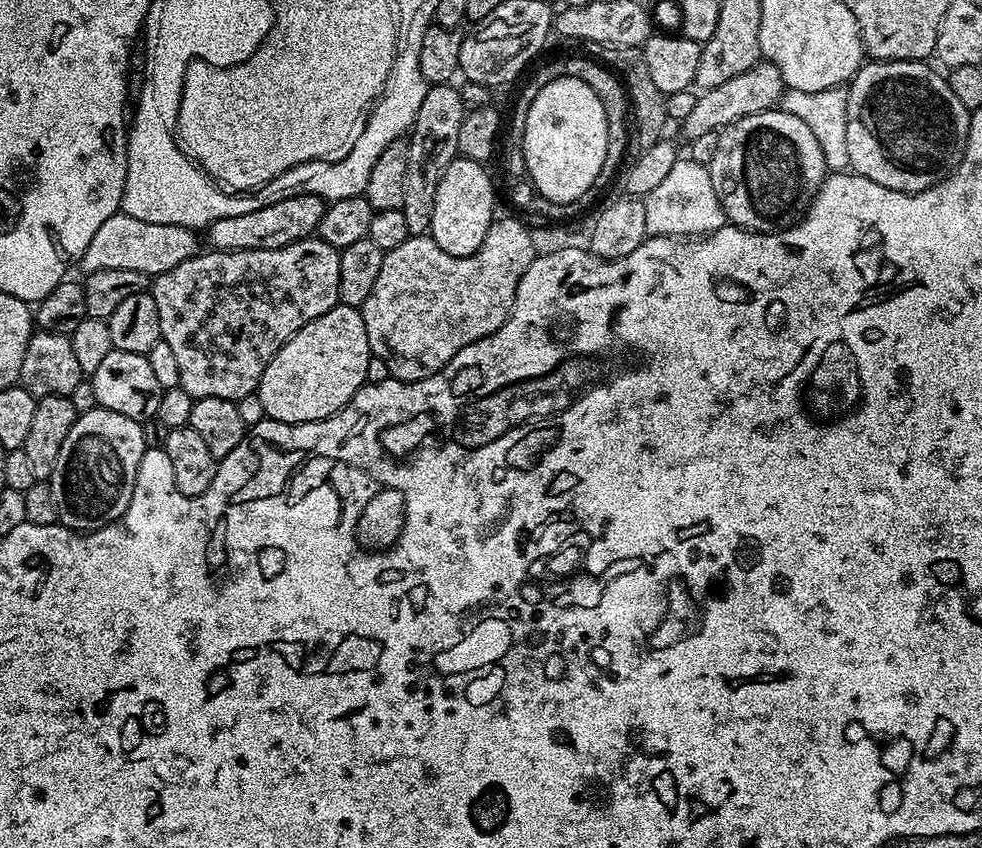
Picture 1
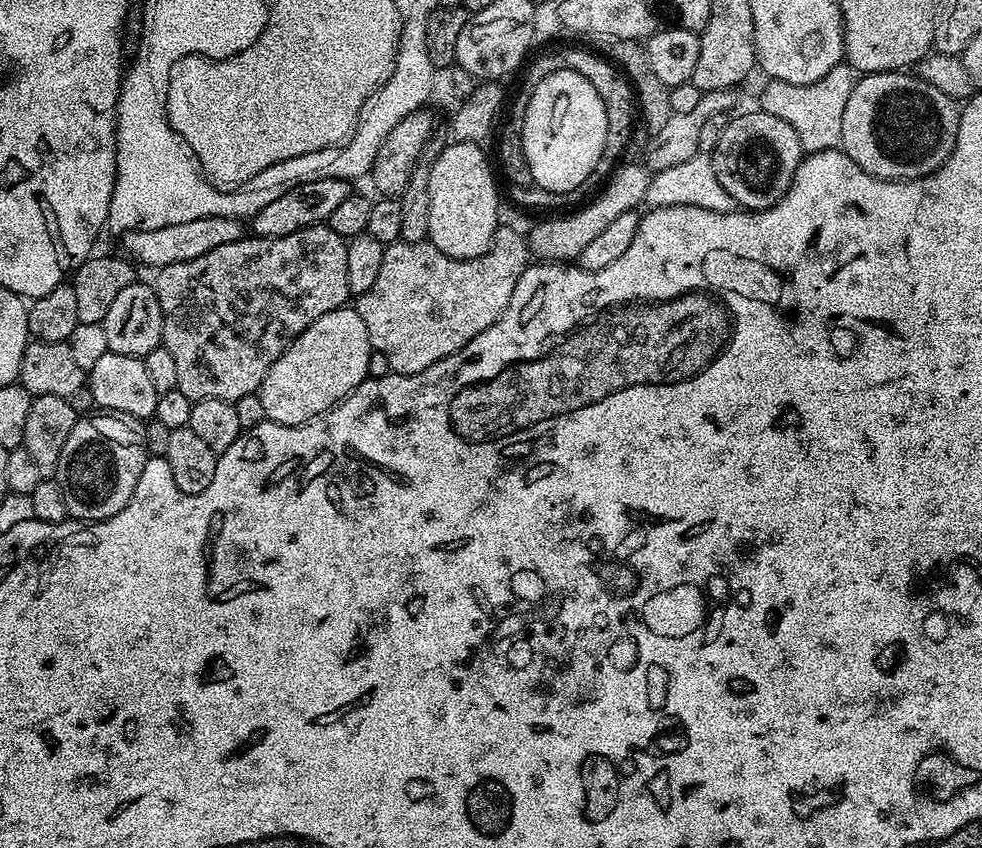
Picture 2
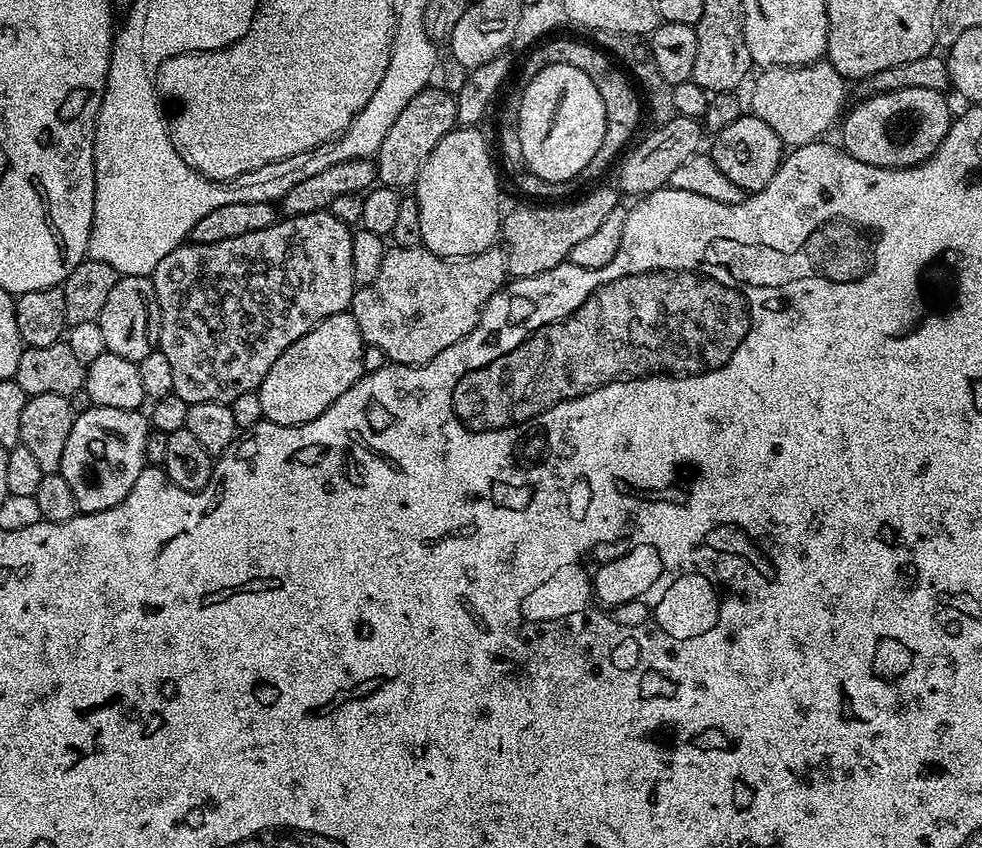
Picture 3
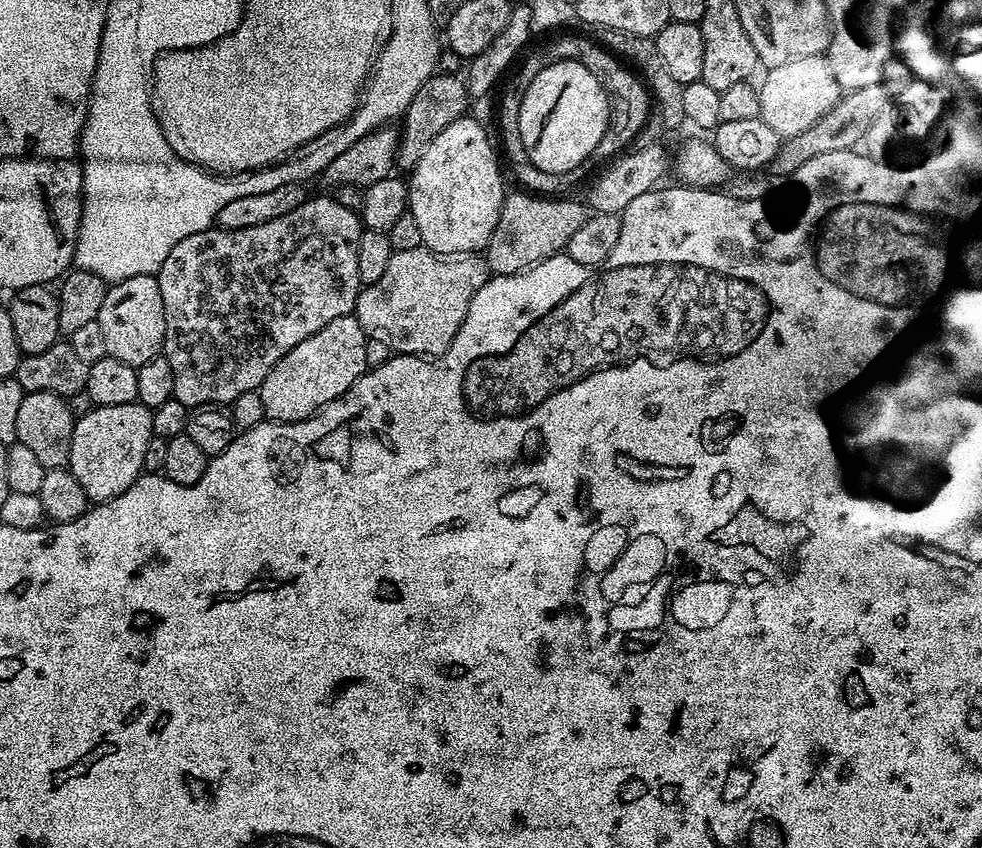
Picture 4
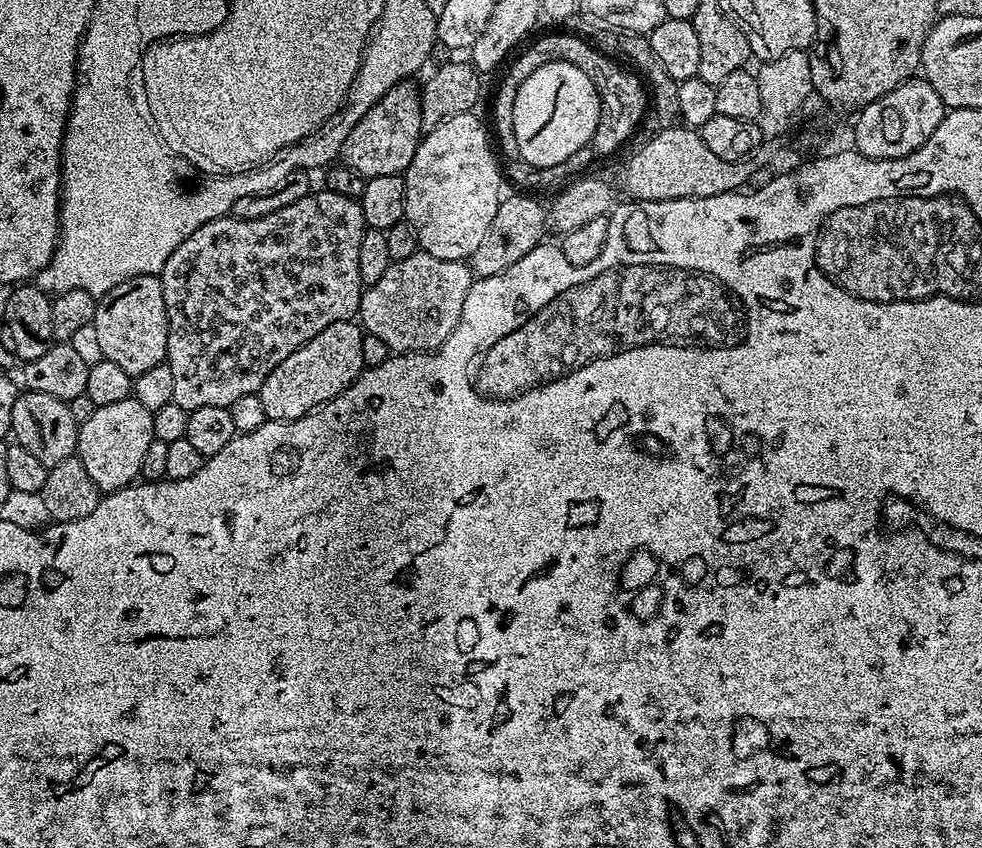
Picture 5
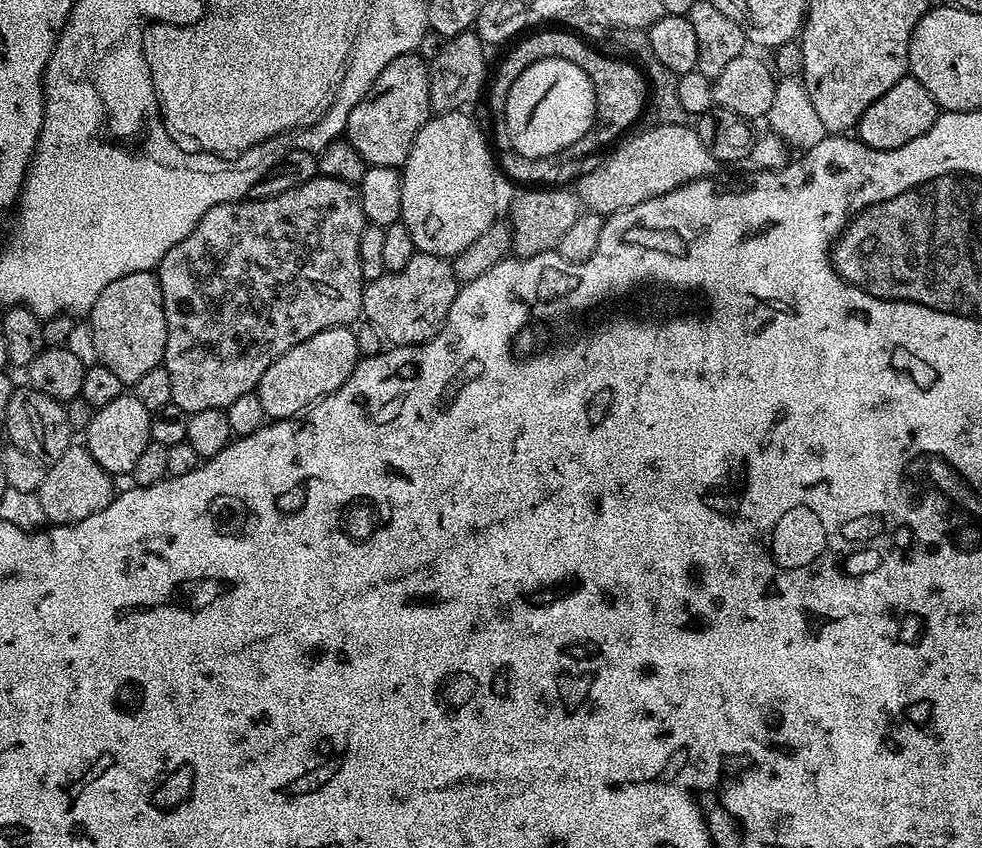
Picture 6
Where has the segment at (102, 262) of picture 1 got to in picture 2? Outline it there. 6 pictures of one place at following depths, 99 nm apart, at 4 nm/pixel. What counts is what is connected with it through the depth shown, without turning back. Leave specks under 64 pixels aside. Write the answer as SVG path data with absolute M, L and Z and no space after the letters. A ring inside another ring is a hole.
M211 216L194 218L194 222L178 222L178 226L162 226L149 232L130 232L123 237L122 252L137 265L145 264L151 270L159 270L174 262L190 262L194 258L202 258L202 254L210 254L210 250L218 250L218 246L230 246L230 242L245 239L246 228L242 225L240 220L234 218Z

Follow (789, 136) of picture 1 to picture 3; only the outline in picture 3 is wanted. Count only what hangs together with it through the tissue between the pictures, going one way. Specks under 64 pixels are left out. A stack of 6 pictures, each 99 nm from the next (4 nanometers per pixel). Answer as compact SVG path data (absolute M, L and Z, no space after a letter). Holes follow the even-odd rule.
M753 114L740 115L737 120L730 122L730 126L715 133L713 140L716 140L710 149L713 162L731 182L748 194L761 192L768 185L786 155L786 145L778 134Z

